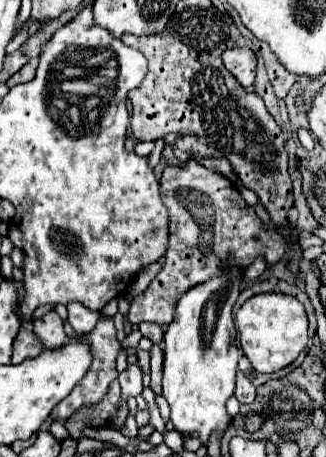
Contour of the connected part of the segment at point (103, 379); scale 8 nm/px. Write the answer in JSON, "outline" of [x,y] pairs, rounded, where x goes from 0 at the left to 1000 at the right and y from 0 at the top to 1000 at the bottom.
{"outline":[[[310,694],[310,698],[304,698],[304,707],[298,707],[298,716],[273,729],[273,742],[279,742],[285,794],[279,794],[279,803],[273,803],[273,812],[267,812],[261,829],[248,829],[248,834],[230,842],[224,860],[218,860],[212,869],[199,869],[199,873],[193,873],[193,877],[163,895],[163,912],[169,912],[169,917],[206,917],[206,912],[218,912],[242,891],[255,891],[255,886],[285,886],[285,882],[310,877],[310,869],[322,864],[322,856],[328,856],[334,838],[340,838],[347,829],[359,829],[359,812],[353,812],[353,781],[359,781],[359,772],[371,768],[371,751],[359,746],[347,698],[340,698],[340,694]]]}

